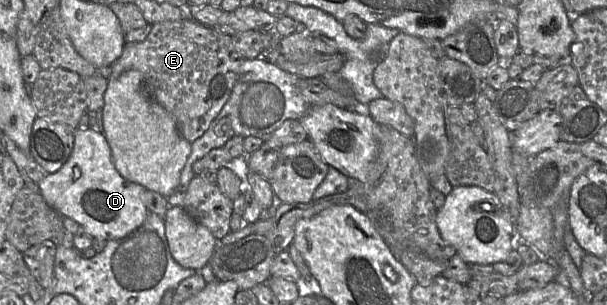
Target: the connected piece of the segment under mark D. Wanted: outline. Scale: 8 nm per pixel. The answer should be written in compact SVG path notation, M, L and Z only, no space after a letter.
M91 128L75 130L73 150L68 160L57 172L48 173L39 182L39 190L55 211L74 219L96 239L123 238L137 229L148 214L145 188L127 180L115 169L106 137Z

